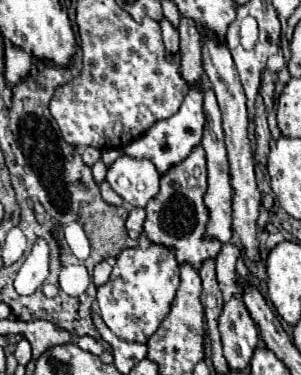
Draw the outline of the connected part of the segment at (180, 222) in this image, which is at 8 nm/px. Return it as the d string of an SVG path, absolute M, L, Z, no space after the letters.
M198 144L180 164L174 164L160 178L160 192L154 198L154 206L152 206L152 200L146 204L146 224L144 224L146 238L154 244L174 246L178 262L180 264L190 262L196 270L206 258L214 258L222 248L218 240L202 238L206 222L208 222L208 210L202 200L206 186L208 186L206 184L206 158L204 158L202 144Z

